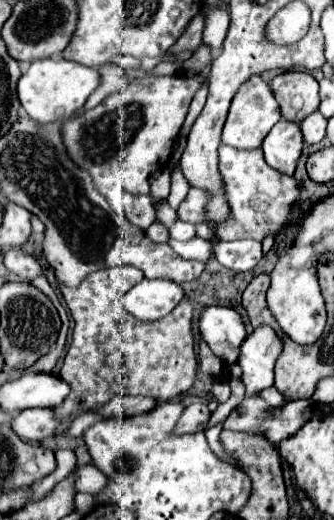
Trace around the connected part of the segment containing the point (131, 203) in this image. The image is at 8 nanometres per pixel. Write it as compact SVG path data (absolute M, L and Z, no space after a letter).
M127 193L125 217L133 225L139 225L139 229L147 229L157 219L151 197L149 195L133 195L133 193Z

